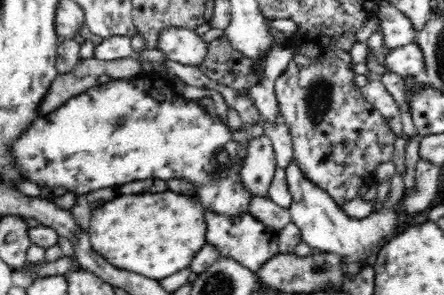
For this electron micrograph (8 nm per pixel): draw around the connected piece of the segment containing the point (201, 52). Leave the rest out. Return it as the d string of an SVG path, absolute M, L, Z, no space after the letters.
M168 27L160 31L157 49L166 59L186 66L198 66L206 56L207 43L194 30Z

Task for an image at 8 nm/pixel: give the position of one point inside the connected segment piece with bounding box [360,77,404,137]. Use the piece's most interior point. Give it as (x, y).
(375, 92)

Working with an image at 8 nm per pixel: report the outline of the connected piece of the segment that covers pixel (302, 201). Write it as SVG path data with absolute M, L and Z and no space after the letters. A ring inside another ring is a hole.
M293 160L284 171L286 171L288 189L292 193L292 205L289 208L291 220L299 228L301 240L312 250L333 253L352 261L358 260L358 262L362 262L363 267L369 266L366 264L366 259L372 254L373 248L376 248L378 243L397 227L397 215L393 212L393 207L405 193L405 171L400 174L395 173L390 178L390 190L384 209L380 209L380 212L370 214L364 219L347 216L341 206L336 204L336 201L325 190L316 187L304 176Z

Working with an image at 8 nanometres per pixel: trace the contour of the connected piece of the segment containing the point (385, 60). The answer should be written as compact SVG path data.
M417 42L390 49L390 52L382 58L381 63L386 67L387 72L394 72L405 78L408 76L420 76L421 79L426 79L424 51L420 49Z

